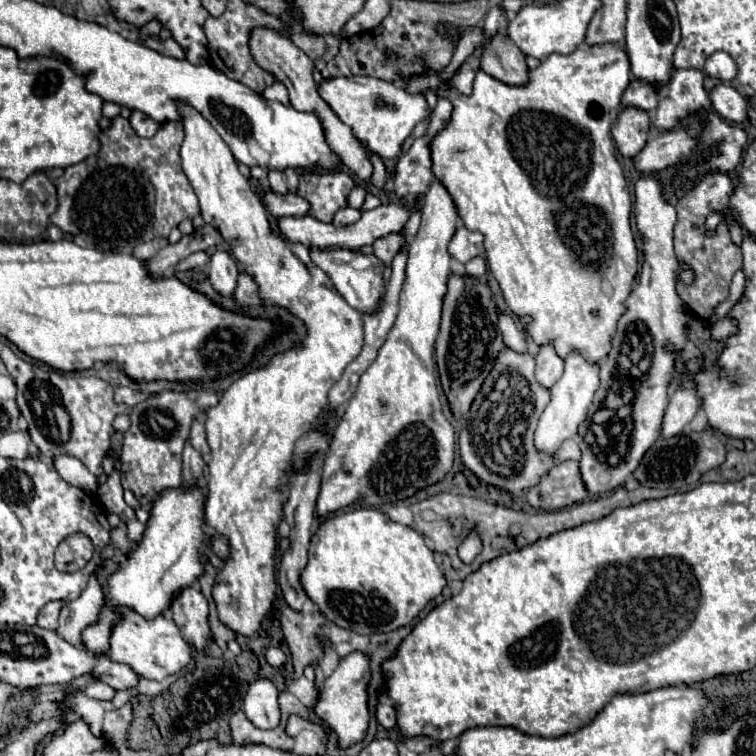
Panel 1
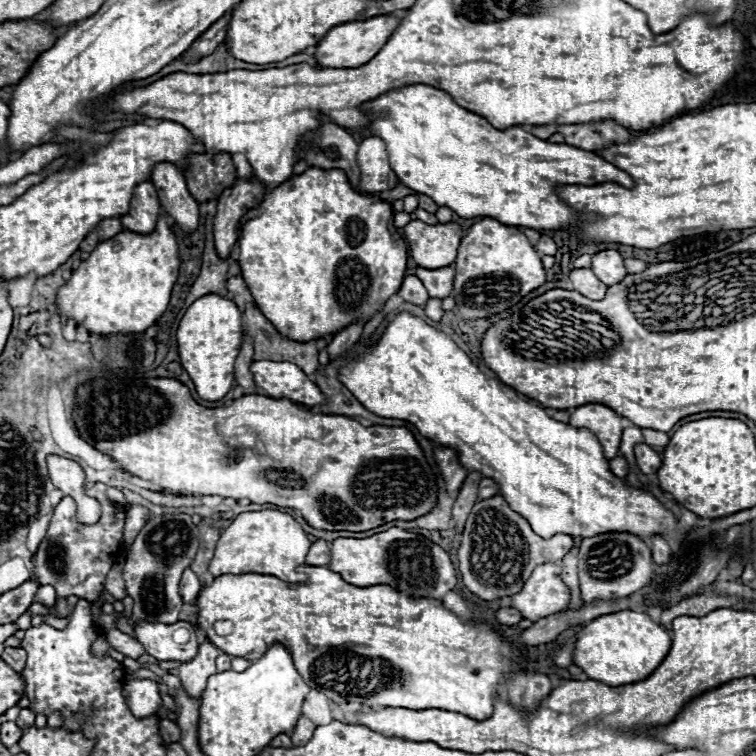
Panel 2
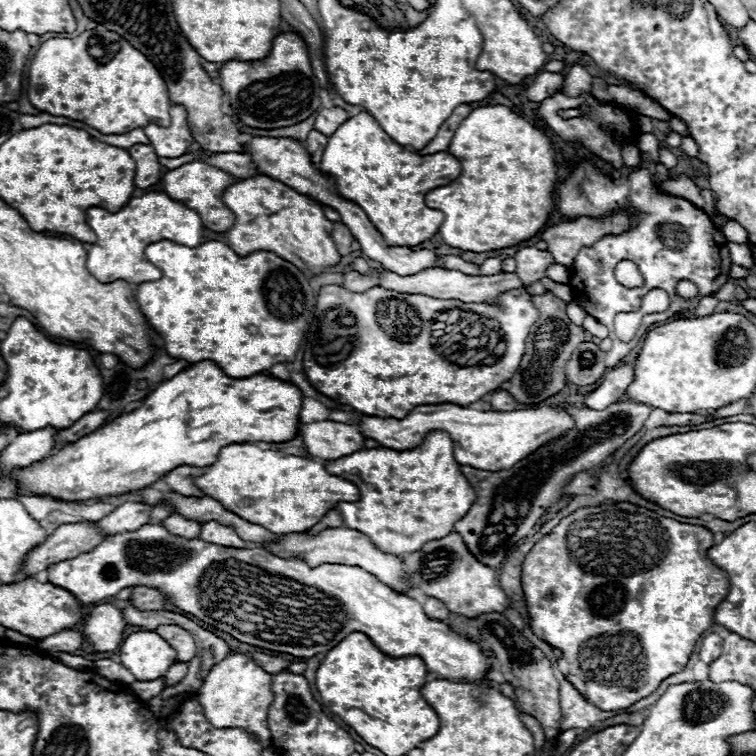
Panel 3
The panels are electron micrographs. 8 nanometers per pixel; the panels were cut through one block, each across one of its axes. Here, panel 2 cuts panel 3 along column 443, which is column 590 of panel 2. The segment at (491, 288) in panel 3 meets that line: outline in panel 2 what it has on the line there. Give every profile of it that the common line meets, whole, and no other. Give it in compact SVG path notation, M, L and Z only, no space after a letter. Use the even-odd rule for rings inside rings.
M578 268L570 272L570 280L574 284L574 290L578 290L586 298L604 298L606 284L602 284L590 268Z

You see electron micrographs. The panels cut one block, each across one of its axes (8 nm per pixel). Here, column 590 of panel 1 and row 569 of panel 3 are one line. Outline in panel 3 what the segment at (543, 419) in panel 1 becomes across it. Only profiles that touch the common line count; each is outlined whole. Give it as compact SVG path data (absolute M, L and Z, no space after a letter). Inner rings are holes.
M328 528L320 534L308 534L308 532L296 532L296 534L286 534L280 536L278 542L266 542L262 544L268 552L280 556L280 558L302 558L308 566L320 566L320 564L346 564L346 566L360 566L362 570L368 570L370 574L376 574L380 582L396 590L398 594L408 594L406 584L402 582L404 576L404 566L402 558L394 554L384 554L368 542L368 536L360 534L358 530L348 530L348 528Z

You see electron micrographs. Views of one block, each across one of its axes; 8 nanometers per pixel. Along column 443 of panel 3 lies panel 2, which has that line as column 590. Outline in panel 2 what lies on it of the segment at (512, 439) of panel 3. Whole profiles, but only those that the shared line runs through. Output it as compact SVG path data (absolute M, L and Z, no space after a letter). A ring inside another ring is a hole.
M602 404L578 406L570 414L568 424L574 428L588 428L590 432L594 432L604 448L606 458L618 456L618 446L622 436L622 418L608 406L602 406Z

